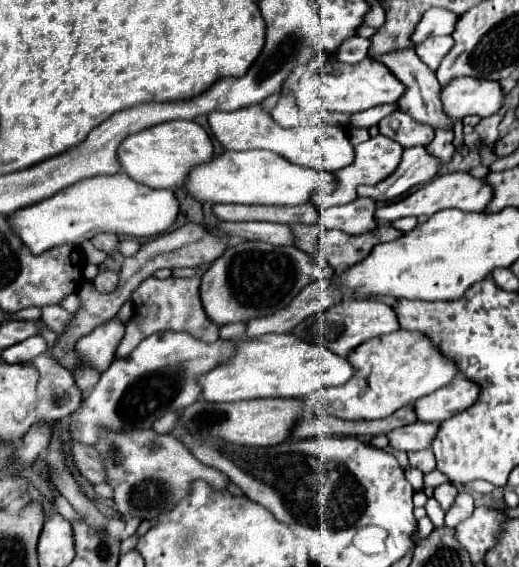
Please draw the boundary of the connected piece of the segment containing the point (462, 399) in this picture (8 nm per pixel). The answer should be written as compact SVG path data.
M457 375L449 385L413 403L417 419L425 423L441 423L475 403L479 387Z

